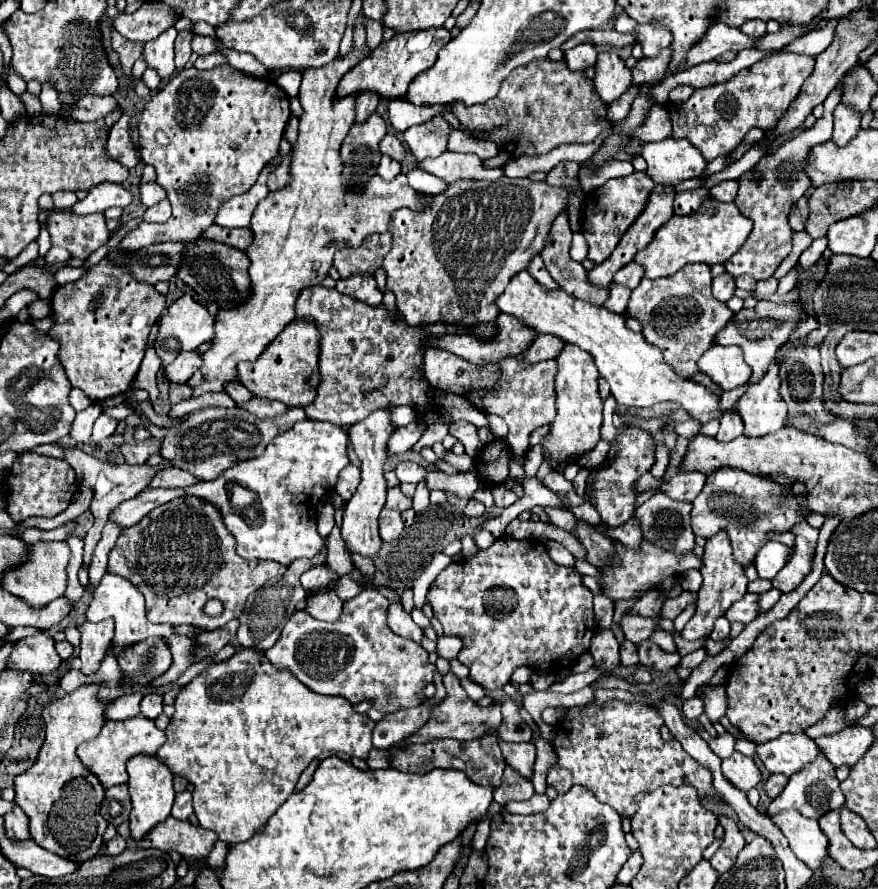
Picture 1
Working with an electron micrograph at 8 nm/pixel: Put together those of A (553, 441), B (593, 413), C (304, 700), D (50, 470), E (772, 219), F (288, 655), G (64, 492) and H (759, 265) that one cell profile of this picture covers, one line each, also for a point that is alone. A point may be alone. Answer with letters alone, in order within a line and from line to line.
A B
C
D G
E H
F

